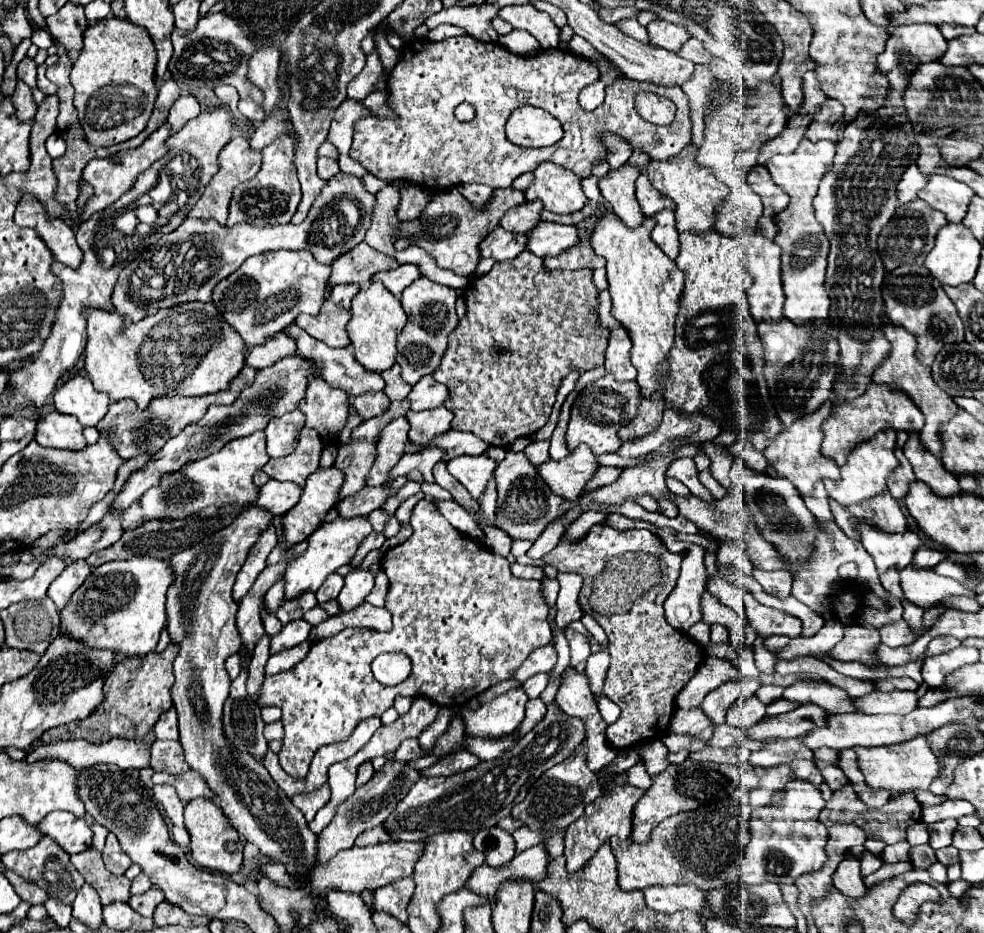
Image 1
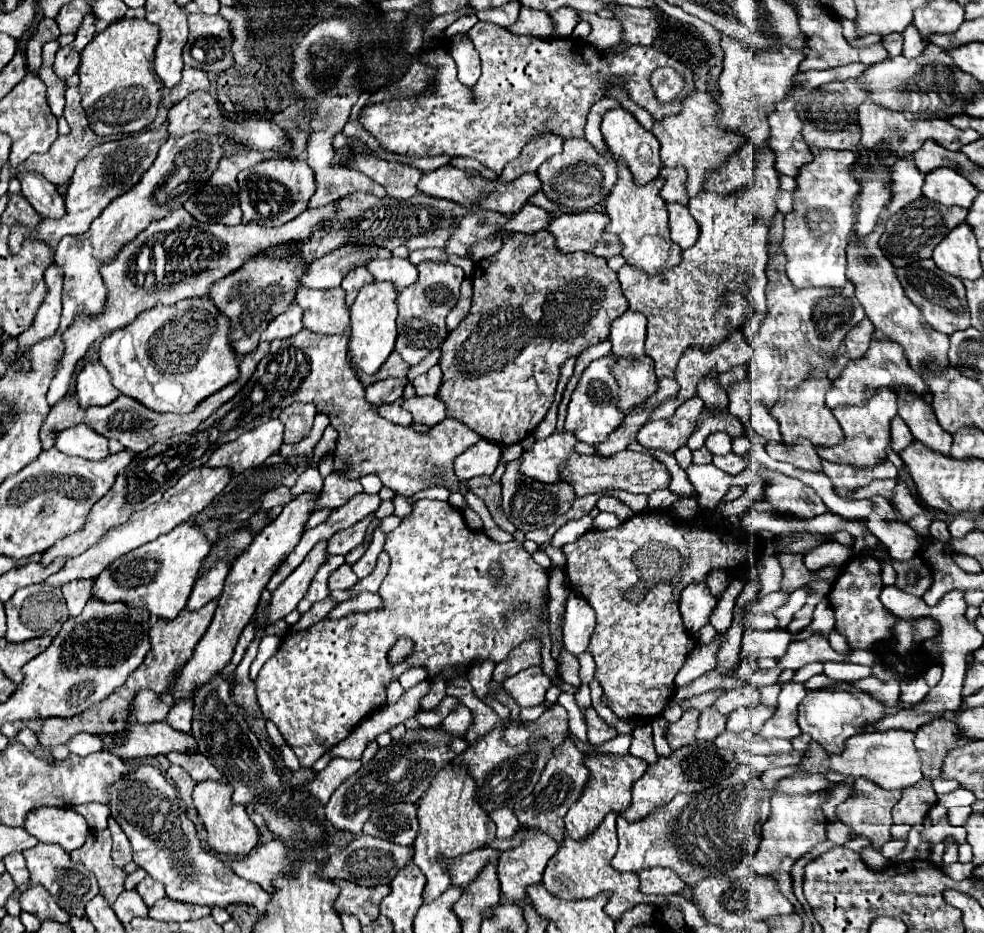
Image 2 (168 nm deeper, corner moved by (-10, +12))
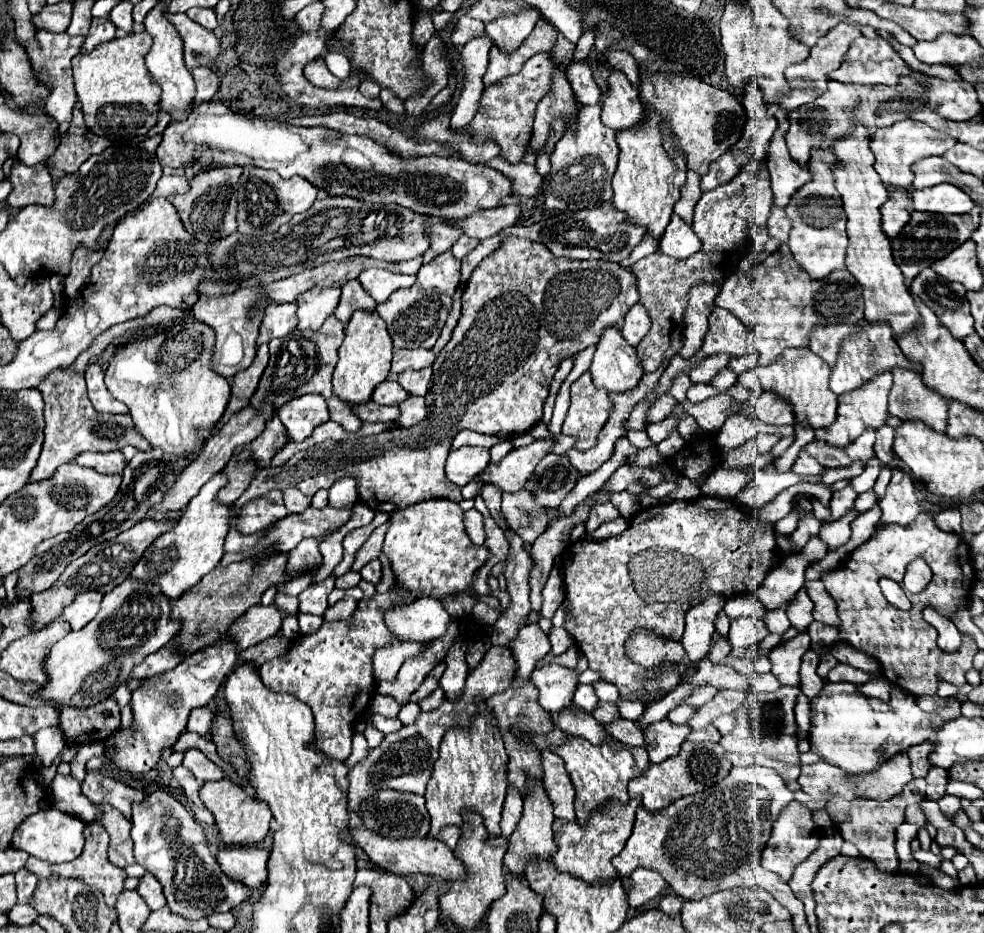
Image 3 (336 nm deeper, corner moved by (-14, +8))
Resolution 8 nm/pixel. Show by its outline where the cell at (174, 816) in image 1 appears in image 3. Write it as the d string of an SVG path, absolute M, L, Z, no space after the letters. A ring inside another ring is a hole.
M178 766L174 768L174 778L178 780L178 784L184 788L188 800L192 800L196 806L202 806L202 800L198 798L198 790L200 790L200 782L194 778L194 774L184 768L184 766Z

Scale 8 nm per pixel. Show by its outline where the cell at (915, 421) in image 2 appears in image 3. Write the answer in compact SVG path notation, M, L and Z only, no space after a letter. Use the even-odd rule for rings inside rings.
M892 368L894 384L888 394L888 412L900 420L920 418L936 432L946 432L948 400L922 382L918 372L906 368Z

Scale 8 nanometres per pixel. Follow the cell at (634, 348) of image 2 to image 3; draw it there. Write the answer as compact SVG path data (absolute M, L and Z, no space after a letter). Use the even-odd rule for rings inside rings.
M634 304L624 316L622 336L630 346L636 346L644 338L644 334L648 332L648 326L650 326L650 318L648 318L644 306L642 304Z

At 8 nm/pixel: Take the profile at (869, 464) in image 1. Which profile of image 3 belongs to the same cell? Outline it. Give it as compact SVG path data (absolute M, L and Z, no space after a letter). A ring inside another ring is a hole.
M882 372L874 378L870 378L864 386L852 390L852 392L844 392L838 396L838 416L830 426L818 428L816 430L816 438L828 442L830 446L848 446L848 442L852 442L852 438L858 438L860 432L866 426L878 428L884 424L886 416L888 416L888 390L892 388L892 374L890 372Z

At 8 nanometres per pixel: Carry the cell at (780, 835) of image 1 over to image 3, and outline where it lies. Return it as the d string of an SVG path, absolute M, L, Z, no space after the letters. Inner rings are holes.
M790 802L786 806L784 814L780 814L780 818L772 826L772 834L770 834L770 838L766 842L766 848L764 848L764 854L762 854L762 866L766 870L776 872L784 882L788 882L790 876L792 876L792 870L804 858L808 858L808 854L812 850L816 850L818 840L820 840L820 830L812 822L810 810L806 806L802 806L800 802Z

